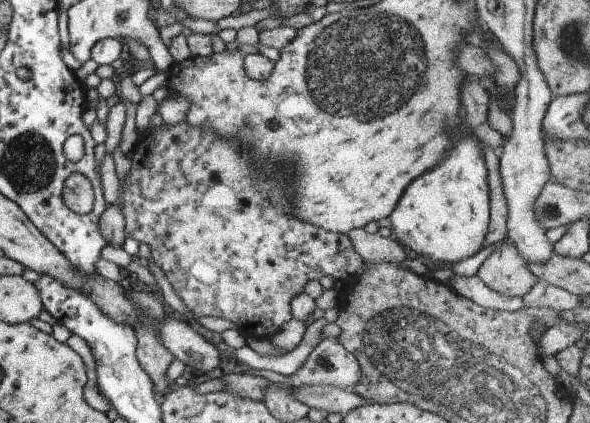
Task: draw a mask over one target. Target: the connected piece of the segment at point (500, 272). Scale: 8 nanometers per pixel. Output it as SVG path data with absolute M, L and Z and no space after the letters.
M501 241L497 242L495 251L481 264L476 275L489 288L505 296L525 296L538 281L516 246Z

